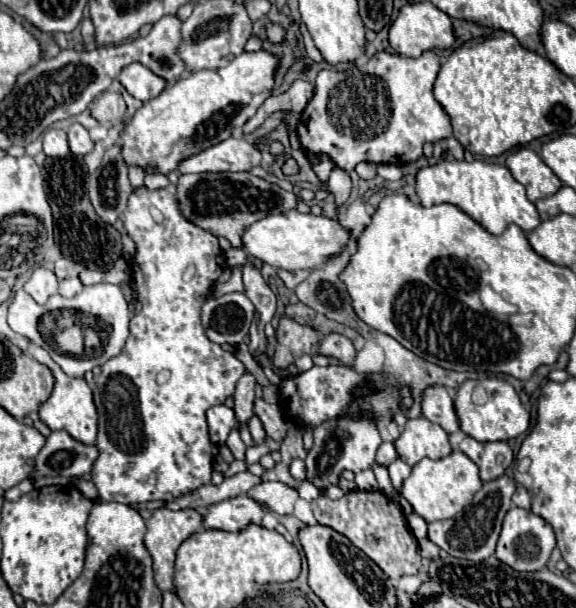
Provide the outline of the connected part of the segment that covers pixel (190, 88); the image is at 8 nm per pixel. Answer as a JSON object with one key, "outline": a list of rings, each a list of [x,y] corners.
{"outline":[[[261,49],[255,53],[241,53],[227,67],[195,71],[175,85],[169,85],[159,97],[143,103],[127,121],[121,133],[121,157],[125,165],[169,175],[177,171],[179,163],[187,157],[229,139],[233,129],[251,119],[271,95],[275,67],[277,59]]]}

